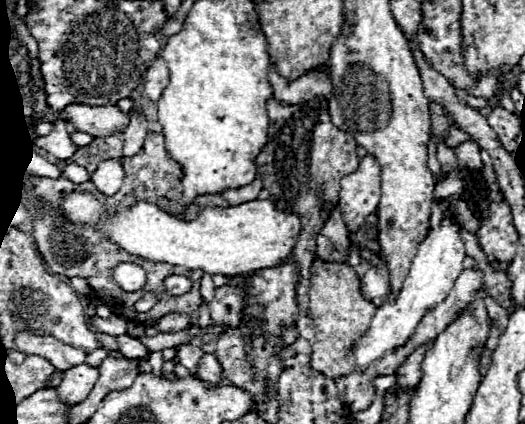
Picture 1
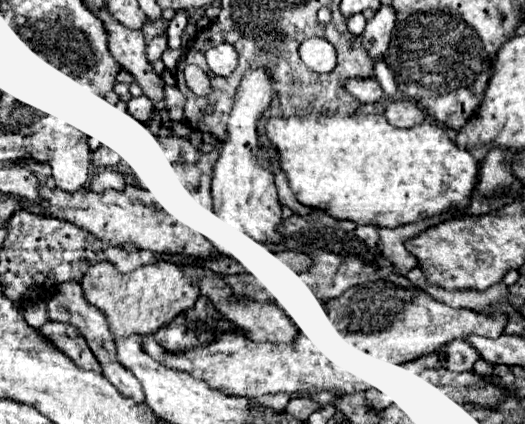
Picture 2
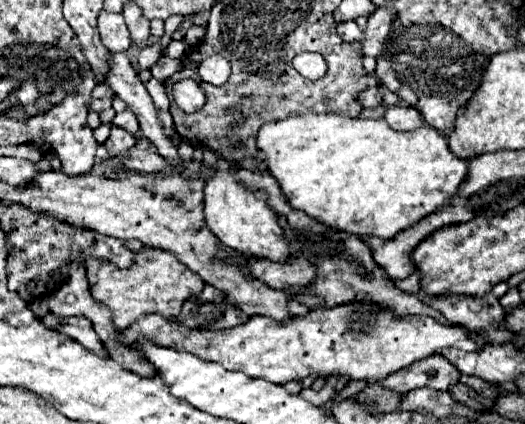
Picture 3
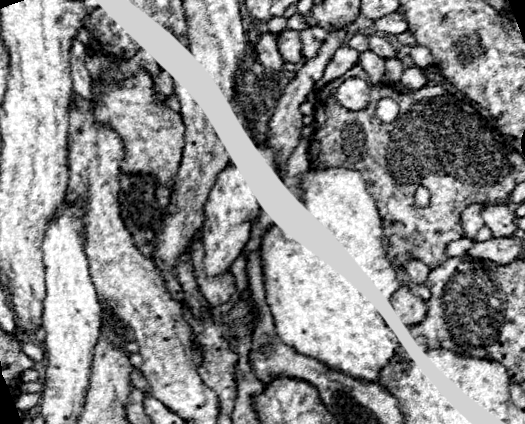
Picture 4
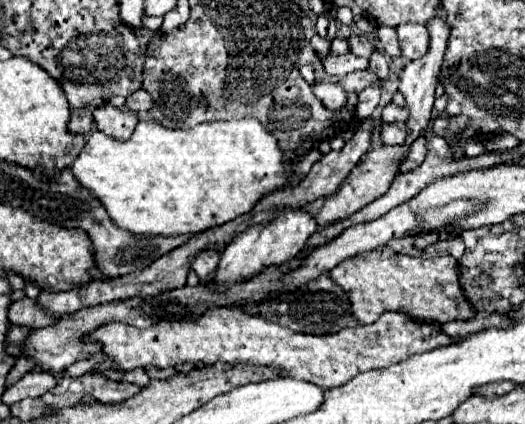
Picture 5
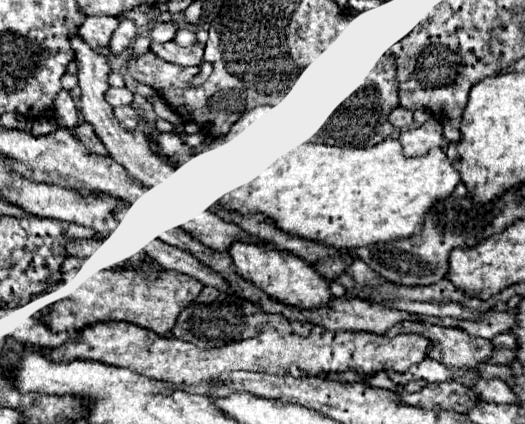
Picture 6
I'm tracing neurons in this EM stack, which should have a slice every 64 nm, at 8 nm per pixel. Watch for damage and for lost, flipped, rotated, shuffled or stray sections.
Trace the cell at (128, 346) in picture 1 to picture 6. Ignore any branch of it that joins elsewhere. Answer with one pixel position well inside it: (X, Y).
(163, 33)

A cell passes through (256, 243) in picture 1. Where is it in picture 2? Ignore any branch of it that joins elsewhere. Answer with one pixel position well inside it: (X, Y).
(246, 199)

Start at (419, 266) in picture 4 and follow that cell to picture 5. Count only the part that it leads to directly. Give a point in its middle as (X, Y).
(139, 101)

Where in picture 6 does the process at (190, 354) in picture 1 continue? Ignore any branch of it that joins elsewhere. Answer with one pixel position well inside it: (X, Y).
(114, 97)

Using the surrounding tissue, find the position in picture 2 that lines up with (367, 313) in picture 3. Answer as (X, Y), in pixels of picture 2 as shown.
(377, 301)

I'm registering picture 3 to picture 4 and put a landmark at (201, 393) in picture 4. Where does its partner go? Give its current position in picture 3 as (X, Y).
(406, 328)

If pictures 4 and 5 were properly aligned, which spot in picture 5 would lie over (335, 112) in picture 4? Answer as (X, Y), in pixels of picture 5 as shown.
(323, 121)

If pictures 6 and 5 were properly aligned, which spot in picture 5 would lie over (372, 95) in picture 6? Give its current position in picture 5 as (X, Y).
(164, 79)

